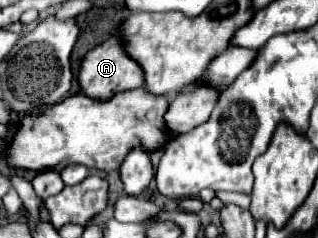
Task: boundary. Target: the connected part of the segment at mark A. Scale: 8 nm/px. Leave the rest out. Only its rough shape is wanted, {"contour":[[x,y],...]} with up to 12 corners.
{"contour":[[114,34],[84,56],[86,96],[108,100],[140,88],[144,70]]}

